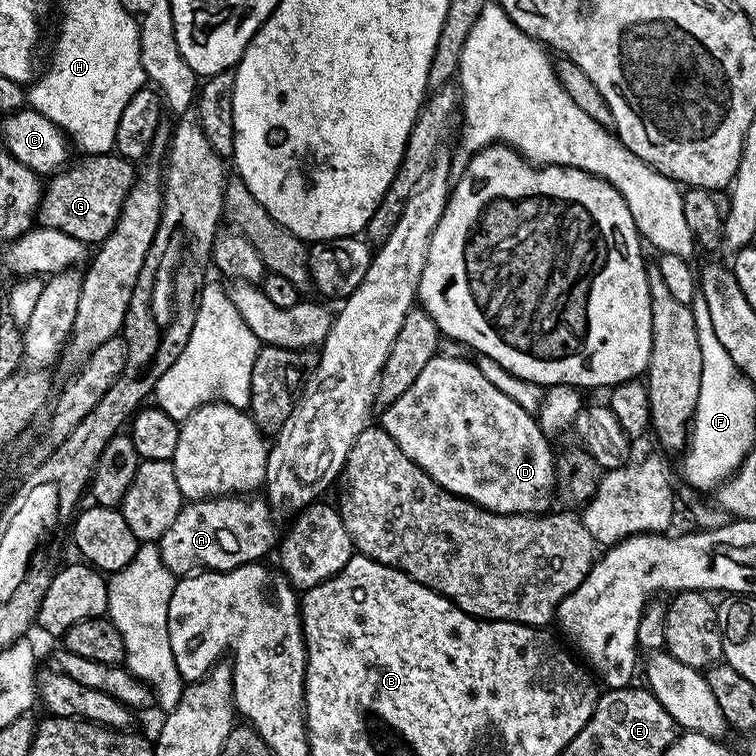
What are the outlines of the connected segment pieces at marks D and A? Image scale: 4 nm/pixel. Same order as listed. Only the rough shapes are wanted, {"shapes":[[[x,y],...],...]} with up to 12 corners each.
{"shapes":[[[430,358],[379,427],[455,496],[547,513],[539,419]],[[267,499],[181,507],[158,541],[173,576],[229,572],[278,544]]]}

